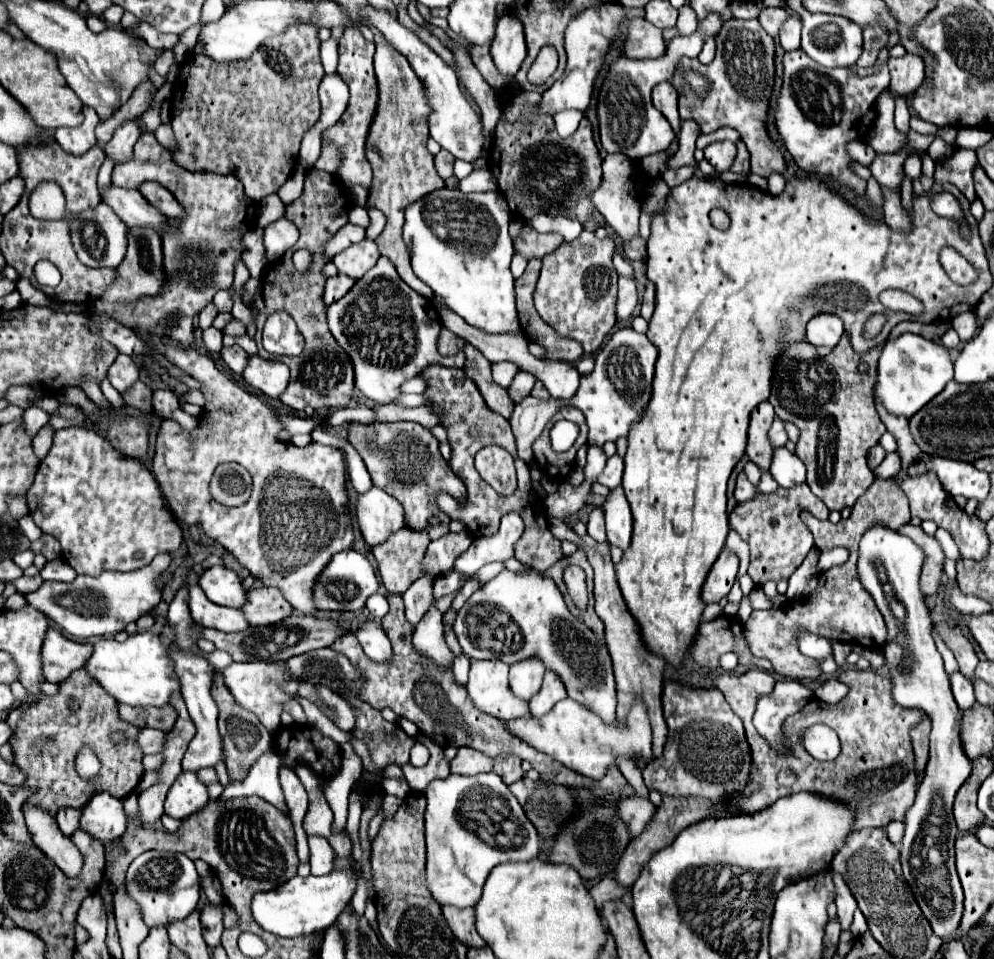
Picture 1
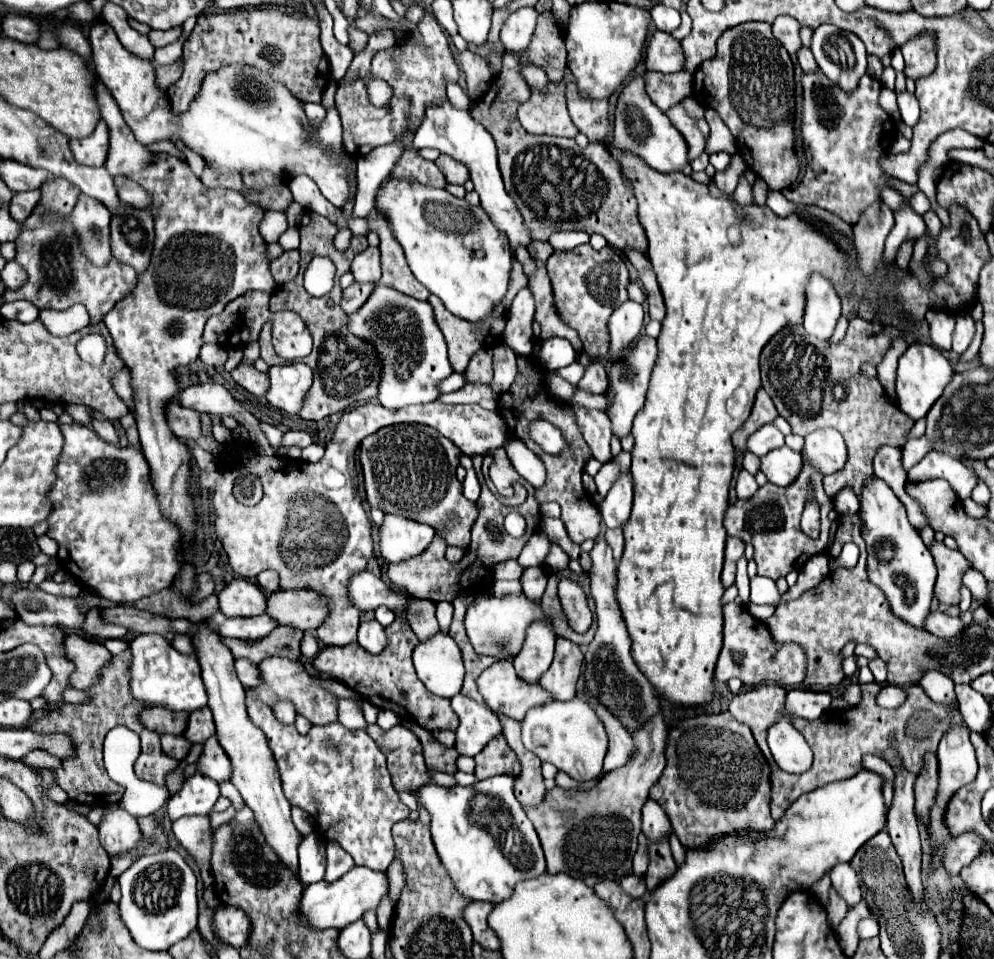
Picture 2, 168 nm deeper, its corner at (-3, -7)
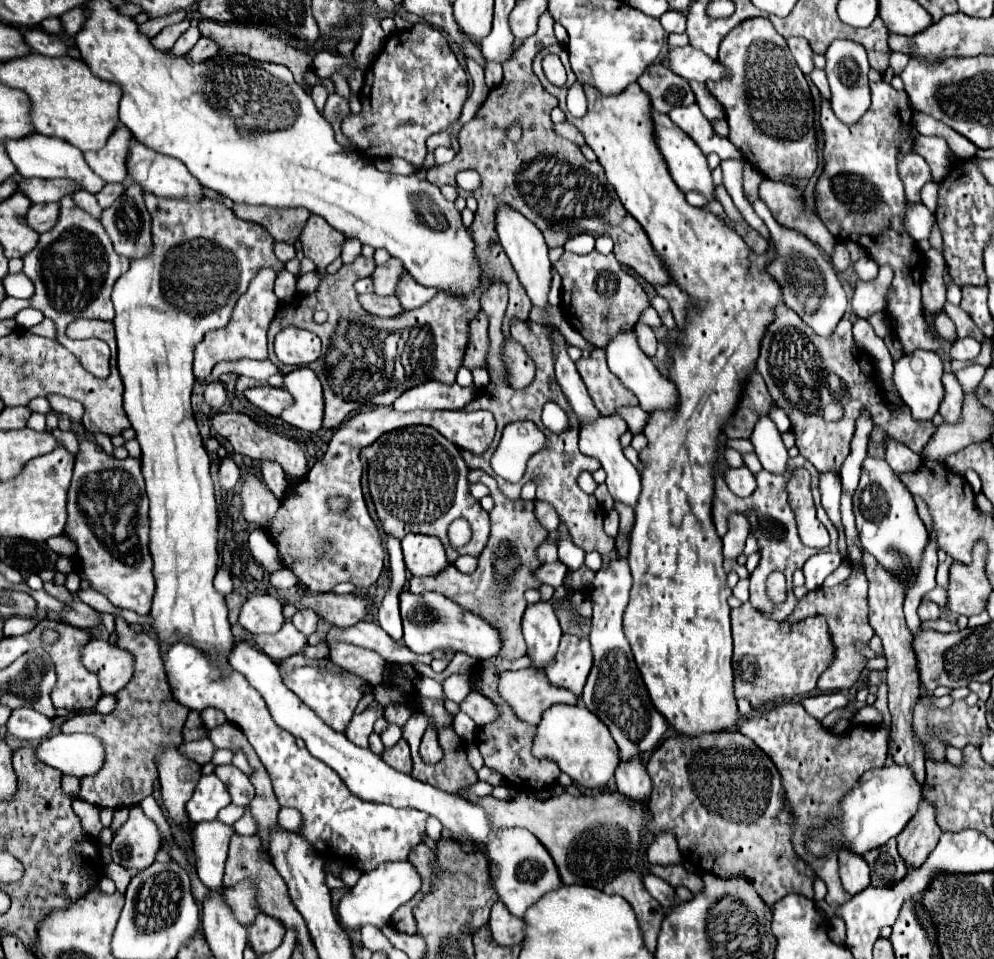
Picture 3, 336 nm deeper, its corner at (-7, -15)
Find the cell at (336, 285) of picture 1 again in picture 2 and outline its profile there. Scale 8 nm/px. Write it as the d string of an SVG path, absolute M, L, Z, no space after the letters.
M353 284L349 288L343 290L343 302L341 302L341 308L347 312L347 314L353 314L357 312L357 308L361 308L361 304L365 304L365 300L371 296L375 284Z

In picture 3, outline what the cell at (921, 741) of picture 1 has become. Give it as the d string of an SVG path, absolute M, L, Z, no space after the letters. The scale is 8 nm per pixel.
M923 798L915 816L897 836L899 854L905 860L905 864L913 864L913 868L919 868L925 862L925 858L933 852L939 838L941 828L937 824L937 810L929 800Z

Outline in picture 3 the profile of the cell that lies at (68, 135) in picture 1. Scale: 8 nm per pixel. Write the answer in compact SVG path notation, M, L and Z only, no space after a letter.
M125 126L115 128L103 148L89 150L83 154L85 162L105 182L123 182L127 178L127 174L125 174L125 152L129 148L131 138L133 136Z

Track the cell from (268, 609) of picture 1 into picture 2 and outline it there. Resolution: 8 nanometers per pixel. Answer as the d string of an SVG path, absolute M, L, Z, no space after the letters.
M277 590L269 596L269 608L267 614L277 618L281 626L293 626L305 630L319 628L327 616L329 616L329 598L321 596L321 592L309 592L309 590Z

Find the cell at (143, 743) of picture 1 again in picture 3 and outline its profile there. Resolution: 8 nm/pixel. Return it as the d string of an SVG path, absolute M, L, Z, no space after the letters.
M201 738L201 740L195 740L195 742L183 742L179 746L179 752L183 756L187 756L189 760L193 760L193 762L197 762L197 764L203 766L203 764L207 764L211 760L215 748L213 748L213 744L211 744L209 738Z

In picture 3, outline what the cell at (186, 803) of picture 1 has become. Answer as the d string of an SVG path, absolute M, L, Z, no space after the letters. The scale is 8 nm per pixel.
M215 774L201 776L193 798L187 802L185 810L187 816L193 824L205 822L205 820L215 820L217 812L229 804L229 792L221 780L217 780Z

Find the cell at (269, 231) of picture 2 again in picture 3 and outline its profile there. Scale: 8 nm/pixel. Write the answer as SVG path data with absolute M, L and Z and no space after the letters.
M275 242L273 248L275 248L275 250L273 250L275 256L277 256L281 262L287 262L287 260L295 258L295 248L293 248L291 244L287 244L287 242Z

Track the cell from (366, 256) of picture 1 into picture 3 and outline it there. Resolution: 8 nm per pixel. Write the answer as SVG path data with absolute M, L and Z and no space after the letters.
M391 258L383 266L375 266L375 270L371 274L371 280L373 280L373 286L375 286L375 294L391 296L395 292L397 280L401 278L401 272L405 272L405 268L403 268L401 260L397 260L397 258Z

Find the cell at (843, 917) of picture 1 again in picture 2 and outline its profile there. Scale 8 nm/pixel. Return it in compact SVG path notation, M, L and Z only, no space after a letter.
M837 864L837 868L833 868L829 876L835 890L845 898L849 906L855 906L861 900L861 880L851 864Z

